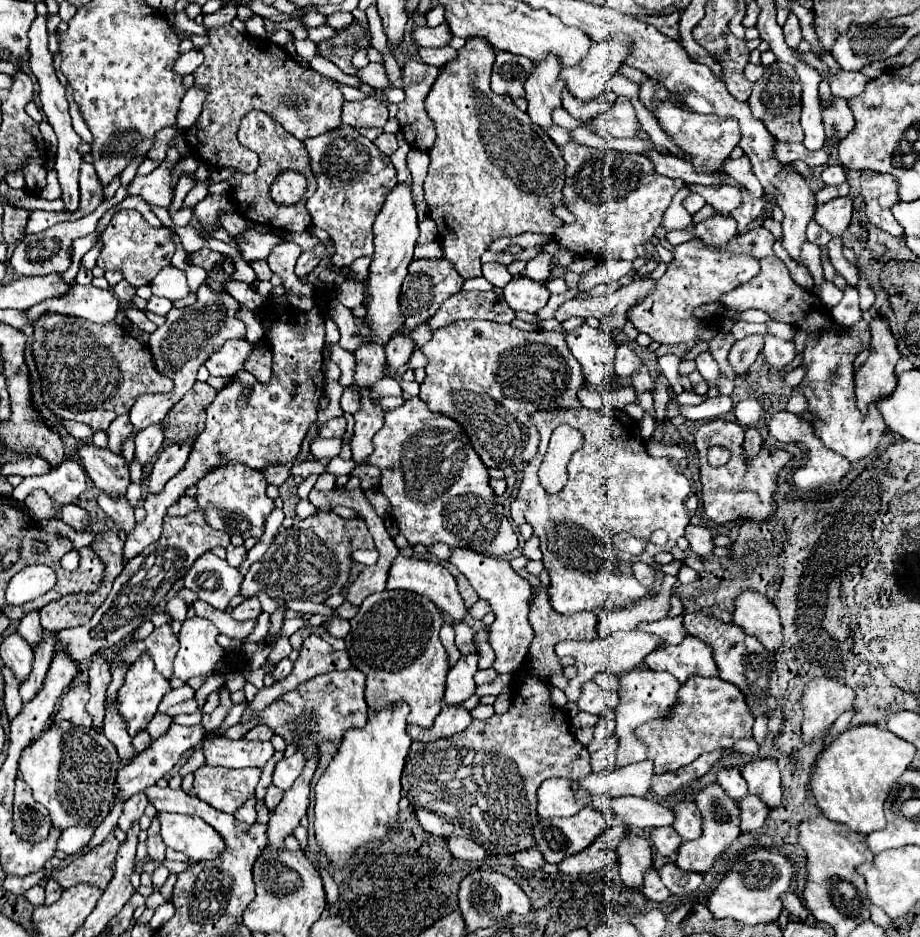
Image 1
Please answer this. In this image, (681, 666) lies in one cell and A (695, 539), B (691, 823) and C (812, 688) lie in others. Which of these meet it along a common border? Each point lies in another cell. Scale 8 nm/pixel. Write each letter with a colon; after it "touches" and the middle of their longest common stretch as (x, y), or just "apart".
A: apart
B: apart
C: apart

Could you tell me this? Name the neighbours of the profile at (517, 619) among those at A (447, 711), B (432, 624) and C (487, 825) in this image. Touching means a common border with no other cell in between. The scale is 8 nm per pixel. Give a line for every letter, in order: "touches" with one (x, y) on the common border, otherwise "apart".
A: apart
B: apart
C: touches (532, 638)

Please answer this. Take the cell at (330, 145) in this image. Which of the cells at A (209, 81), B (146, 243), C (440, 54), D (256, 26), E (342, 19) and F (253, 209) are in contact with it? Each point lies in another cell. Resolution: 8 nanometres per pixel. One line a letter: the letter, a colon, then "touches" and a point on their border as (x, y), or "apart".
A: touches (323, 132)
B: apart
C: apart
D: apart
E: apart
F: touches (315, 182)

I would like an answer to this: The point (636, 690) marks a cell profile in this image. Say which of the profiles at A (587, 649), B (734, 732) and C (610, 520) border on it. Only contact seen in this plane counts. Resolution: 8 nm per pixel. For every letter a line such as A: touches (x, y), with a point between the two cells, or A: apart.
A: touches (626, 672)
B: touches (655, 718)
C: apart

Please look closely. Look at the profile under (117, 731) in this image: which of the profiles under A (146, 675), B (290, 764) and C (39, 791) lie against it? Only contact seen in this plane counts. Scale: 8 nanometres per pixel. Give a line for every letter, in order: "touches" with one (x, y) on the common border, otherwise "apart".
A: touches (124, 719)
B: apart
C: touches (113, 746)

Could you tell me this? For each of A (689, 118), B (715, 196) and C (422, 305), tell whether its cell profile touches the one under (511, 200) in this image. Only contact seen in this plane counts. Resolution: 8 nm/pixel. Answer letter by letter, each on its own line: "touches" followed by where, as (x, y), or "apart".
A: apart
B: apart
C: touches (454, 267)

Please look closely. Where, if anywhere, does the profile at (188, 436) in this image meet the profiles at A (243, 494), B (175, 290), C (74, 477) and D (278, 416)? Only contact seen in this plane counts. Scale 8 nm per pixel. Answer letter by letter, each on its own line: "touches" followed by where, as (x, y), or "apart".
A: apart
B: apart
C: apart
D: touches (204, 418)

